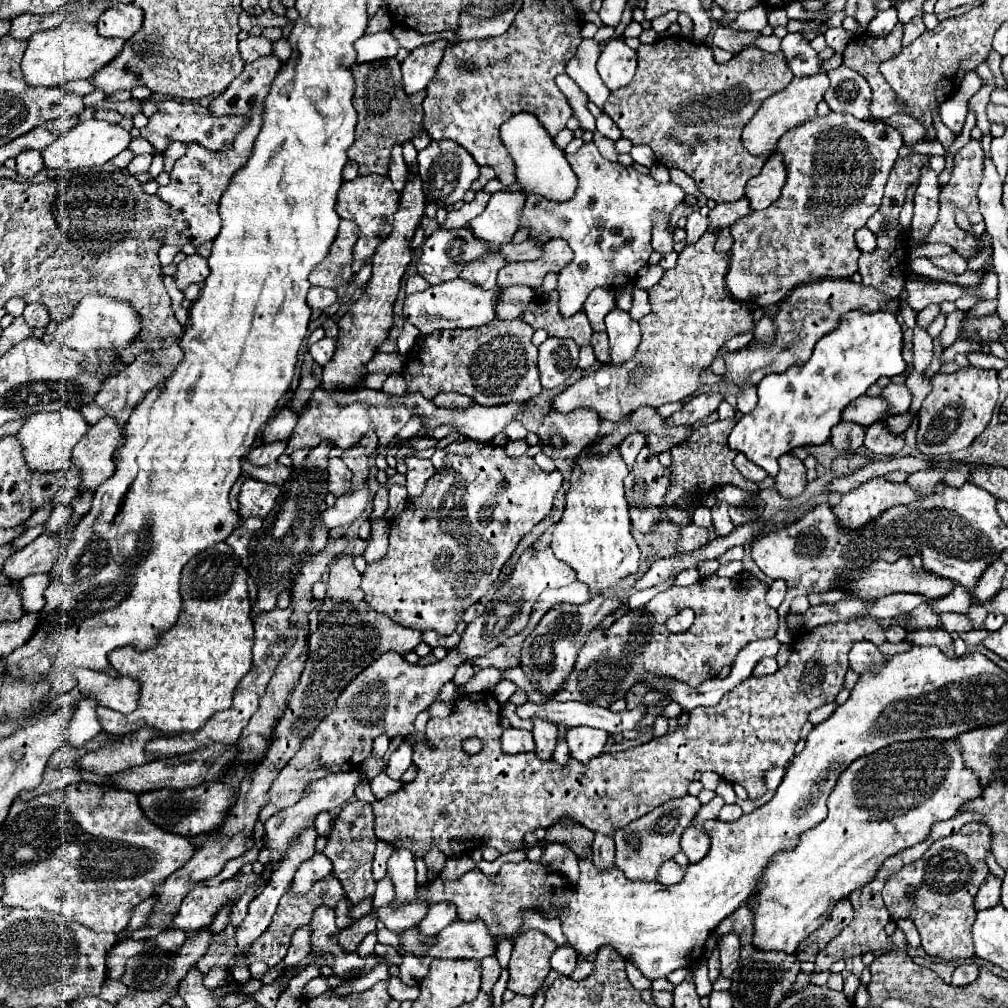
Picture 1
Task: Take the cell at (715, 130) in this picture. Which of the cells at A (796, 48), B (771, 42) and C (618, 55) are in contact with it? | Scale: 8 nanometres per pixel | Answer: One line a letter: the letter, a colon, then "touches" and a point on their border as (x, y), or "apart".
A: touches (787, 64)
B: touches (764, 50)
C: touches (633, 76)

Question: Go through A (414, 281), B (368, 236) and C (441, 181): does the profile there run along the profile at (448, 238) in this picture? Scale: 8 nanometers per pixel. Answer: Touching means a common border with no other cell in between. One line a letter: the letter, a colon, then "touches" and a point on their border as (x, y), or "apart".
A: touches (424, 278)
B: apart
C: apart

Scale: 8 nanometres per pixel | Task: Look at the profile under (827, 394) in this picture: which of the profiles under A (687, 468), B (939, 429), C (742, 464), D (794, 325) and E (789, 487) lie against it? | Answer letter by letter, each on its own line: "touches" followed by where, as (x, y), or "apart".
A: touches (730, 433)
B: apart
C: touches (753, 462)
D: touches (818, 340)
E: touches (778, 463)

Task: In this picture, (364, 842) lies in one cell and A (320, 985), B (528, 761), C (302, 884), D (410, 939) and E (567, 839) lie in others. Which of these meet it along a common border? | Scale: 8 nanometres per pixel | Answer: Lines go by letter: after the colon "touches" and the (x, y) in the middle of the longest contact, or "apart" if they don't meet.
A: apart
B: touches (373, 813)
C: touches (328, 860)
D: apart
E: apart

